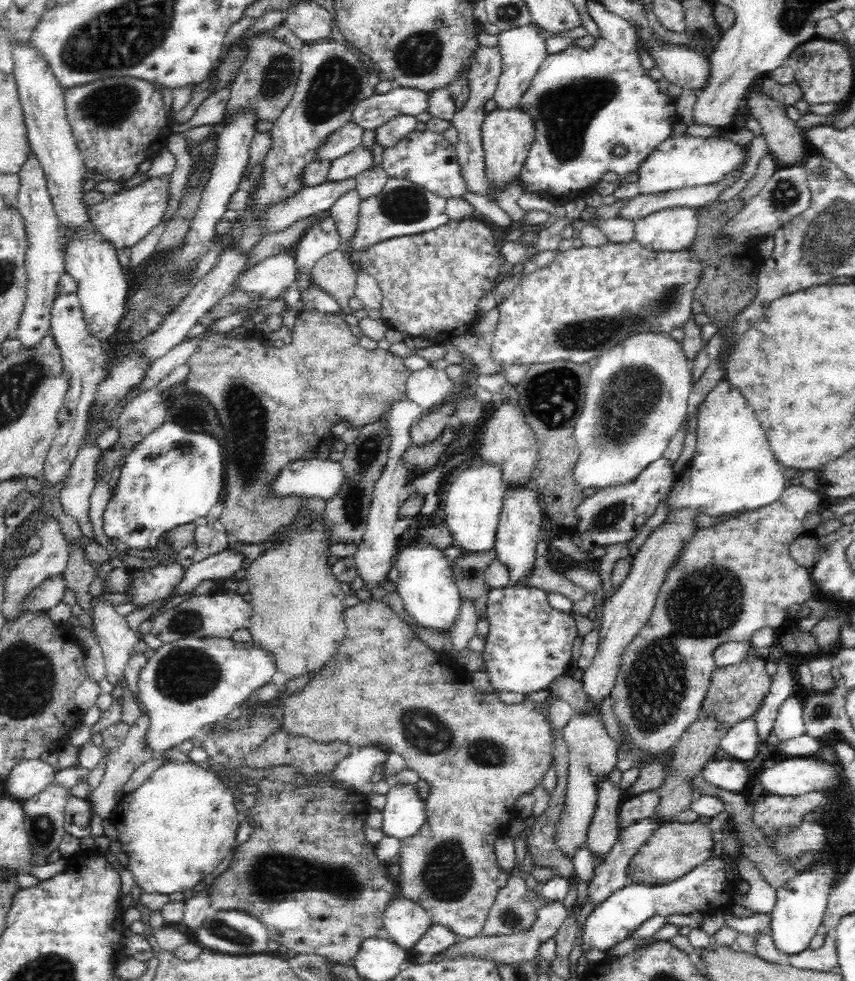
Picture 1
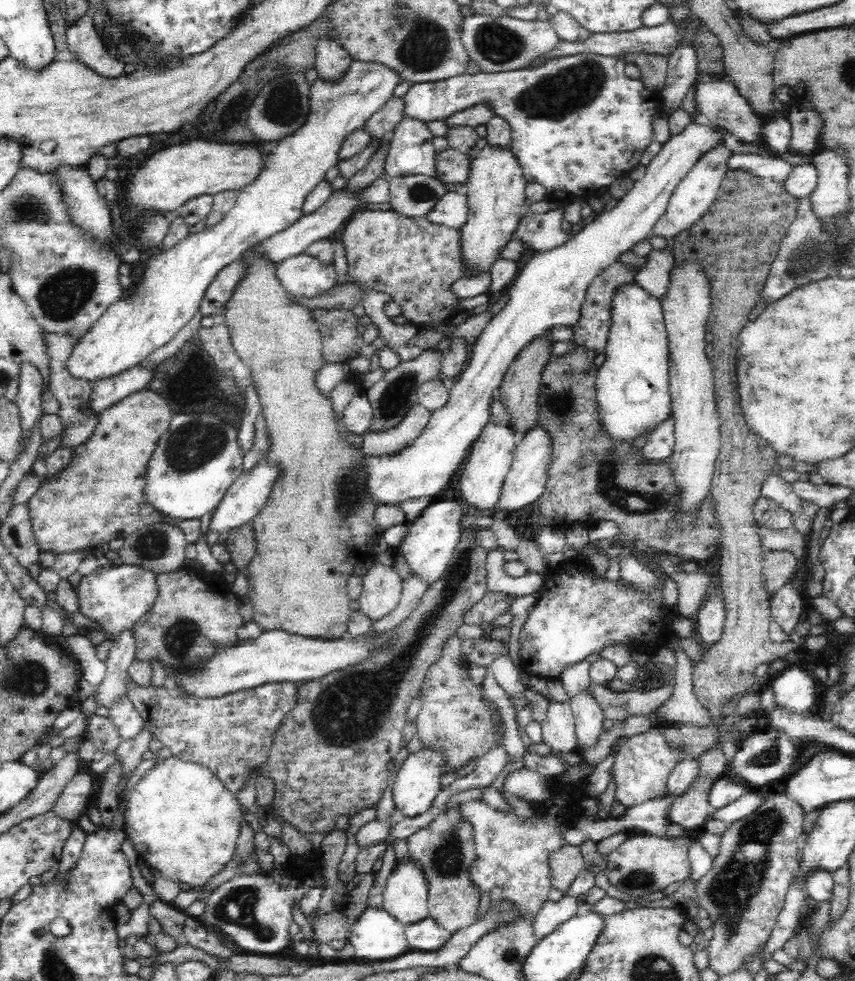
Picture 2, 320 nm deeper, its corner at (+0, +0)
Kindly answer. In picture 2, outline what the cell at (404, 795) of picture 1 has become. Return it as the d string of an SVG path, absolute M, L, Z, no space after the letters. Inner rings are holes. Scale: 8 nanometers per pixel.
M422 746L416 752L408 752L402 765L396 771L396 780L392 789L395 809L408 818L414 818L430 809L433 800L442 789L441 778L444 767L446 767L445 757L442 752L437 752L437 749L426 749Z

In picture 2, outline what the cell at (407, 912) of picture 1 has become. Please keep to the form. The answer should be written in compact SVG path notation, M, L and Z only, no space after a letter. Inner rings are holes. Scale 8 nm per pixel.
M407 852L402 858L397 859L388 880L386 880L383 888L383 907L402 925L408 926L408 924L419 922L429 916L428 895L428 883L423 870Z

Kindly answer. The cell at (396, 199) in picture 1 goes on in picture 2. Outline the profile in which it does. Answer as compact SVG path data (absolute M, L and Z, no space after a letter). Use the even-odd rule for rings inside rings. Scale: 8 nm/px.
M422 174L394 176L388 181L391 210L410 218L430 213L446 193L440 180Z

